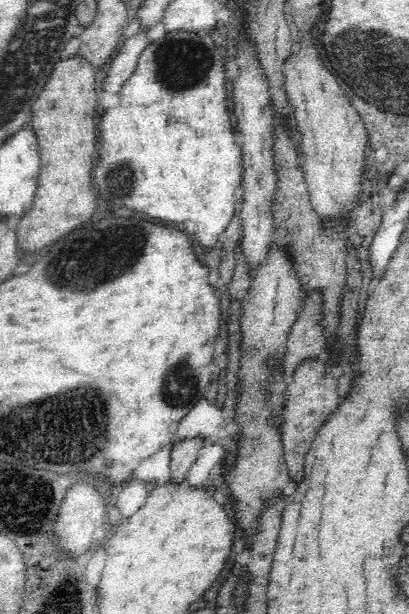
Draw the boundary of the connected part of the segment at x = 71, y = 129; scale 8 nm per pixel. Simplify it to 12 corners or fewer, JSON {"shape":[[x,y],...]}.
{"shape":[[82,57],[55,64],[29,116],[40,170],[17,254],[96,210],[100,99]]}

